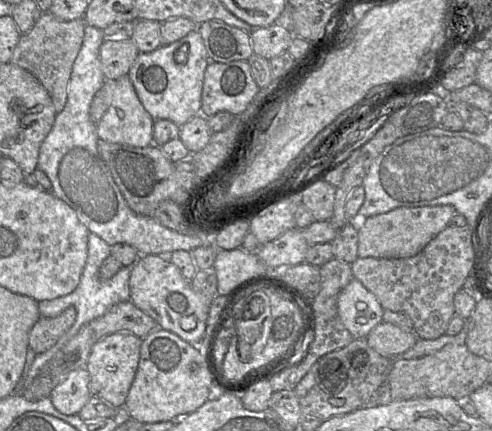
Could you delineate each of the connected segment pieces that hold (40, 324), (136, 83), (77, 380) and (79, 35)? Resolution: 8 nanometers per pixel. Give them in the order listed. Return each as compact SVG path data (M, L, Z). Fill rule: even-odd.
M73 306L53 318L41 316L30 330L29 348L36 354L47 351L70 329L75 318L76 309Z
M195 29L168 45L162 45L151 52L139 53L128 77L140 102L153 120L167 119L181 127L200 114L204 73L209 62L203 38L198 29ZM184 43L189 45L188 59L179 62L176 60L176 50Z
M86 368L71 371L51 392L54 407L65 415L76 415L91 397L90 374Z
M44 12L28 33L20 35L10 58L10 63L30 72L40 81L49 93L57 114L63 110L67 100L67 86L82 46L85 25L83 18L65 21Z

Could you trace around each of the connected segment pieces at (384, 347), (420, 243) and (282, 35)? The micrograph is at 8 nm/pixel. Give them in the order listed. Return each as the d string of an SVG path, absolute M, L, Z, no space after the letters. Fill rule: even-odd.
M380 322L366 336L368 345L387 358L394 358L410 349L417 341L414 332L405 331L389 322Z
M451 205L399 207L358 221L358 257L411 258L450 223L457 214Z
M276 23L255 28L250 35L253 52L268 60L286 52L294 37L292 31Z

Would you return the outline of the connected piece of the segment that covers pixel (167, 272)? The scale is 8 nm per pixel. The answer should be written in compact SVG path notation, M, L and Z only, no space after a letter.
M140 255L130 270L130 300L141 311L149 315L159 328L178 335L191 345L202 340L213 297L195 292L191 280L182 275L170 260L155 255Z

